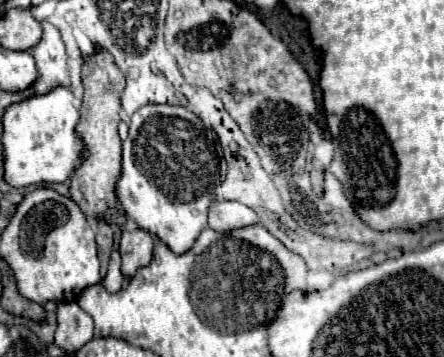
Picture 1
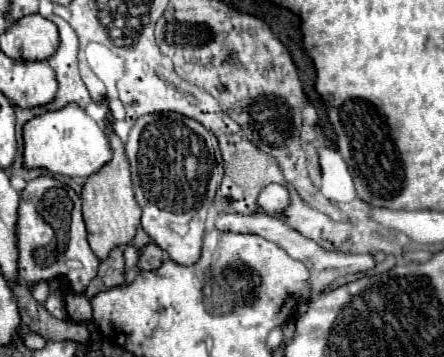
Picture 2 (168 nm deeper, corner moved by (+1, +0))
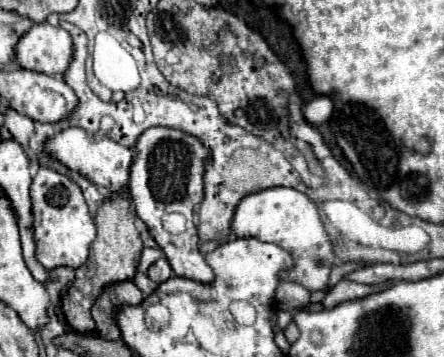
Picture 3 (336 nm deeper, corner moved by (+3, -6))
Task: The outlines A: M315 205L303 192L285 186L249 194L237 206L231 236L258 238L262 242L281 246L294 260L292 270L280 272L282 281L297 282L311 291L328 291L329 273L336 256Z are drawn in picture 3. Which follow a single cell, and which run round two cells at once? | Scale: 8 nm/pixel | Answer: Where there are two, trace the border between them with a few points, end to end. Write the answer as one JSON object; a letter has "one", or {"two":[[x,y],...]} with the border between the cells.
{"A":"one"}

